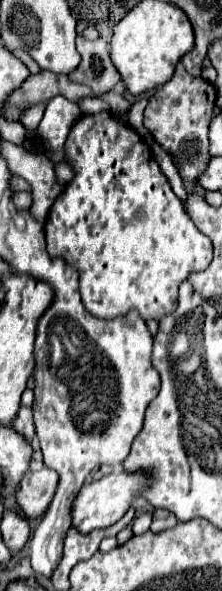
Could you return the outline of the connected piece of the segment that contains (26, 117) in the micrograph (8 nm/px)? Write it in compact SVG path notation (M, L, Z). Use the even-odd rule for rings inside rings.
M39 103L39 105L31 105L27 111L23 111L23 117L19 119L27 129L37 129L41 117L43 117L43 111L45 111L45 103Z

